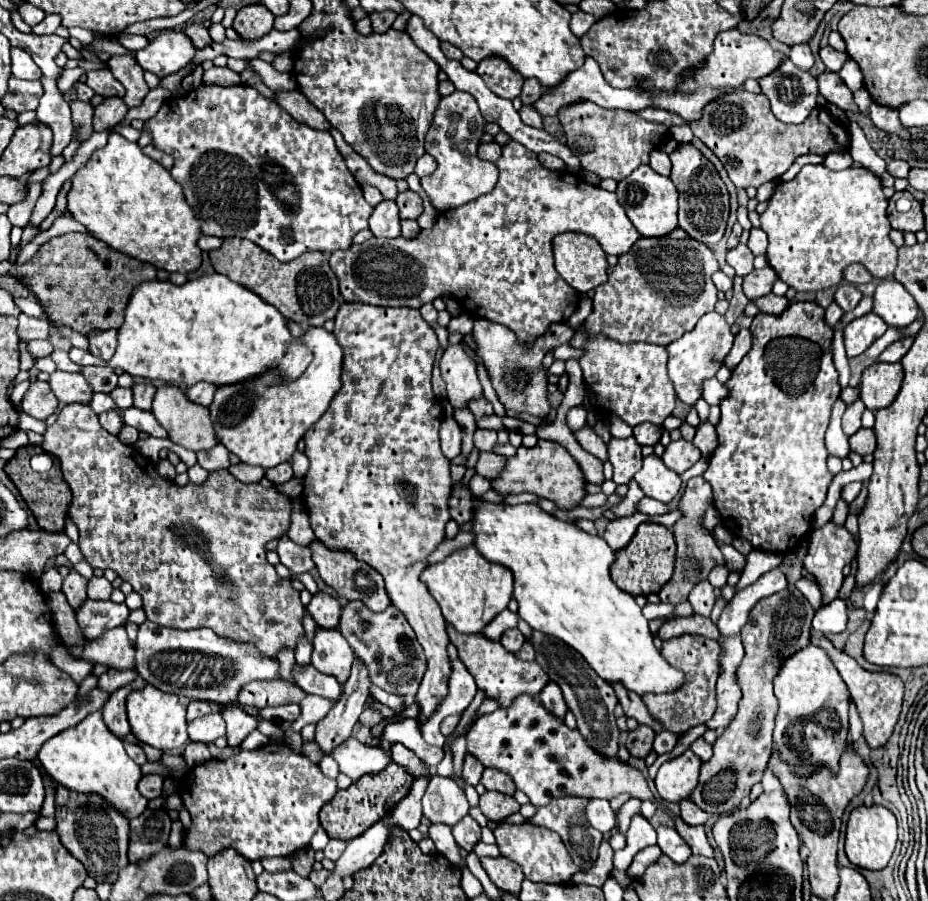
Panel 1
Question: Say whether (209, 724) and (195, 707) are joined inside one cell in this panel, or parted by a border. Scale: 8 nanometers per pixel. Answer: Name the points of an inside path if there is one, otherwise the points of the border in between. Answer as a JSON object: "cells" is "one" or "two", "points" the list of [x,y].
{"cells":"two","points":[[187,722],[192,722],[194,719],[197,719],[198,717],[203,717],[204,715],[209,715],[210,713],[213,713],[214,708]]}

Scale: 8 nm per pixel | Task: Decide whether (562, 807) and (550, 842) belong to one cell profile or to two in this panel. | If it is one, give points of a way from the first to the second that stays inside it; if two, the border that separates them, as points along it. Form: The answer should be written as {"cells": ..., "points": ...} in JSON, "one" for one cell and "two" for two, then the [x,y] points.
{"cells":"two","points":[[529,821],[540,827],[551,829],[560,835],[574,863],[581,867],[581,872]]}

